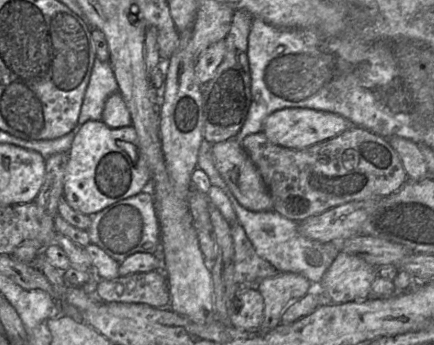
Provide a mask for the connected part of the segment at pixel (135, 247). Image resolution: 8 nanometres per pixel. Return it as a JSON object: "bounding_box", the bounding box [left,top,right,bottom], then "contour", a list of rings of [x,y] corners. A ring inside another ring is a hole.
{"bounding_box":[87,187,160,263],"contour":[[[150,187],[106,207],[91,216],[91,219],[87,230],[90,243],[101,248],[118,263],[134,253],[154,254],[160,248],[160,227]]]}

